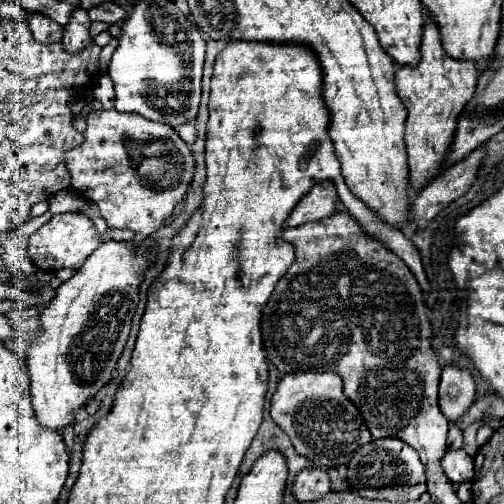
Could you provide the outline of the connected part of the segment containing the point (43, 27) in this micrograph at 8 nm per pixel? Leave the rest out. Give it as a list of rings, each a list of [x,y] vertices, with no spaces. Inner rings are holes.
[[[30,13],[28,25],[32,29],[32,35],[40,43],[56,43],[62,39],[62,27],[58,27],[56,21],[40,15],[40,13]]]

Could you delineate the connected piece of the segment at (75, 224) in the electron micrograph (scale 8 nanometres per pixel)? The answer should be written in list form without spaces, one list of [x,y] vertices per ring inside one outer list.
[[[60,213],[52,215],[52,219],[44,227],[40,227],[36,233],[30,235],[28,257],[38,269],[44,271],[58,271],[62,267],[80,269],[82,263],[98,245],[102,245],[102,239],[98,237],[94,223],[84,213]]]

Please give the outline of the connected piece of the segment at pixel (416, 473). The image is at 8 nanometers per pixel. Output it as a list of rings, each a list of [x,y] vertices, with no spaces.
[[[396,437],[374,439],[366,443],[366,447],[360,447],[354,453],[354,459],[350,459],[348,463],[346,479],[350,489],[366,499],[410,501],[410,499],[418,499],[426,491],[424,465],[418,459],[418,453],[408,443]]]

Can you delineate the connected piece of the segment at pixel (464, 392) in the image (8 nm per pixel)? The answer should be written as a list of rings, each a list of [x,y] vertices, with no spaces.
[[[448,365],[442,369],[440,409],[448,417],[448,421],[456,421],[458,417],[462,417],[472,405],[474,395],[476,385],[468,369],[460,369],[456,365]]]

